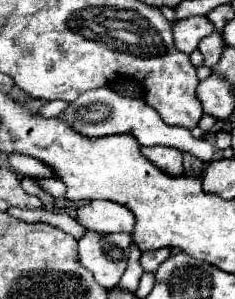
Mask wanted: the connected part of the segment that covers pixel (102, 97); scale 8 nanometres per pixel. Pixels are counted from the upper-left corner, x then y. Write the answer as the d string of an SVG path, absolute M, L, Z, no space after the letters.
M96 88L96 90L80 94L78 100L66 108L64 120L72 128L80 130L80 134L84 134L84 136L132 134L140 142L140 146L156 146L156 144L170 146L170 148L192 154L200 162L210 162L212 154L214 154L214 146L206 138L194 138L192 132L182 126L168 126L160 118L160 114L154 108L150 108L142 98L128 98L110 88Z

